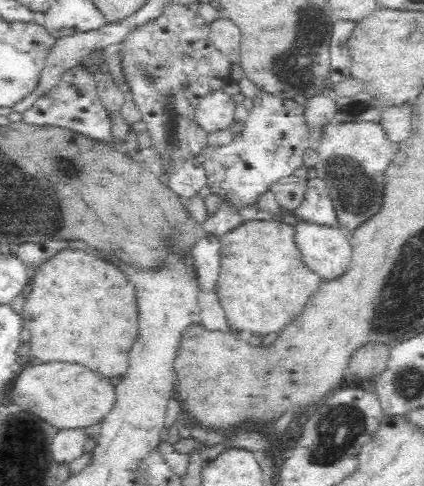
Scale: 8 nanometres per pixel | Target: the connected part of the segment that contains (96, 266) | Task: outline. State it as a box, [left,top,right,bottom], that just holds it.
[21,247,138,377]

